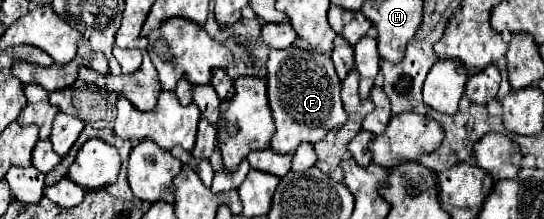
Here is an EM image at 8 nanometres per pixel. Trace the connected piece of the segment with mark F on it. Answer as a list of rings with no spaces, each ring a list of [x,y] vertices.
[[[287,47],[279,51],[273,49],[269,53],[267,71],[267,97],[277,131],[271,139],[271,149],[251,151],[247,155],[247,161],[251,169],[283,177],[291,169],[291,155],[295,153],[299,143],[321,141],[333,127],[347,121],[347,113],[341,105],[341,81],[333,69],[331,57],[299,47]]]

